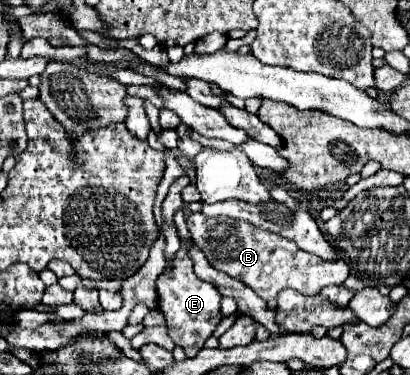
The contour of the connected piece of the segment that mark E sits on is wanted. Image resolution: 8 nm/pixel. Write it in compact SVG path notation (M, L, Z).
M184 248L178 250L174 258L174 268L170 272L164 272L156 280L156 286L158 286L158 308L166 318L172 342L184 348L186 358L194 358L198 350L204 348L204 342L214 334L216 326L224 318L220 312L220 300L222 300L220 292L212 284L196 278L192 268L192 258L188 258L188 250Z

